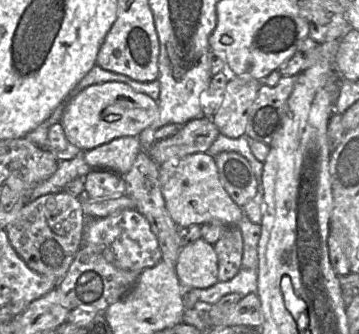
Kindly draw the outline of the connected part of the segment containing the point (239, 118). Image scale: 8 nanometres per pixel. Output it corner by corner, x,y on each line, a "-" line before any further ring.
249,75
229,80
223,101
212,117
220,134
238,138
246,133
250,108
262,84

